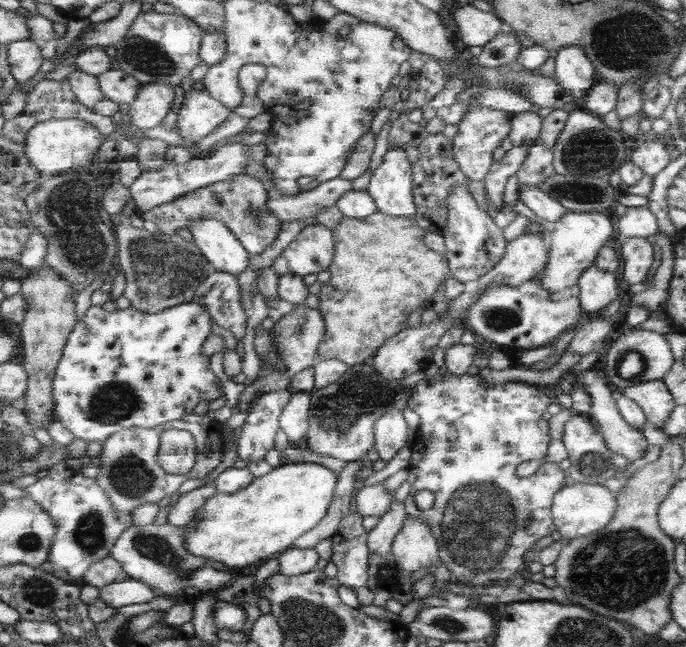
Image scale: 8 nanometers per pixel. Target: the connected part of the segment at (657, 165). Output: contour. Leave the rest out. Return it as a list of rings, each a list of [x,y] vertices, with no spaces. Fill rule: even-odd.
[[[661,139],[634,142],[628,160],[638,166],[644,174],[651,176],[670,163],[669,154],[665,151]]]

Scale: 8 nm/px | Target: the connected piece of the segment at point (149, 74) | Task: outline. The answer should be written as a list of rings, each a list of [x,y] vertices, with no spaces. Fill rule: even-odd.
[[[152,9],[147,13],[142,12],[127,36],[114,44],[114,59],[119,69],[143,83],[165,83],[174,87],[181,84],[181,80],[187,78],[195,66],[201,64],[199,49],[204,34],[201,25],[179,12],[163,14]]]

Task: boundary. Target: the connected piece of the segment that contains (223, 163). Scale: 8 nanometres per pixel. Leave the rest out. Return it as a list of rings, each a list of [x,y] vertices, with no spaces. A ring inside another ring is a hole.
[[[226,143],[207,157],[193,157],[186,163],[167,163],[162,169],[156,171],[142,171],[130,186],[132,198],[136,209],[142,214],[153,211],[163,203],[170,203],[188,192],[205,188],[211,183],[227,180],[229,177],[245,172],[249,162],[249,148],[242,143]]]

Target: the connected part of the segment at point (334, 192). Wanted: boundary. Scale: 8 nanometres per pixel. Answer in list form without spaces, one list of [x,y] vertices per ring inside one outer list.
[[[339,177],[313,186],[293,196],[278,196],[273,194],[268,207],[281,222],[305,220],[316,217],[322,208],[336,204],[340,196],[353,189],[353,181]]]

